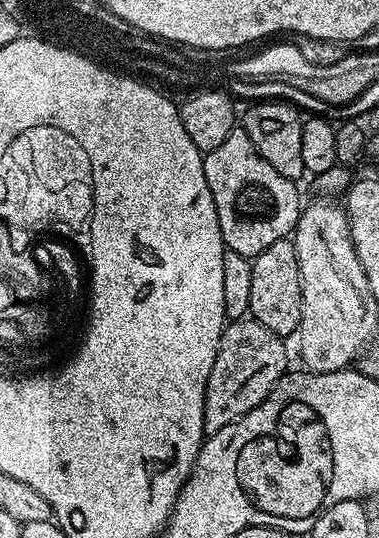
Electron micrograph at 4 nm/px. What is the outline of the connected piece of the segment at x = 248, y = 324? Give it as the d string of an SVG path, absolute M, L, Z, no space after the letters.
M234 319L222 332L222 342L216 351L216 363L212 363L212 375L208 375L204 423L207 434L228 427L245 413L252 411L276 387L281 377L286 376L286 344L268 327L253 319Z

